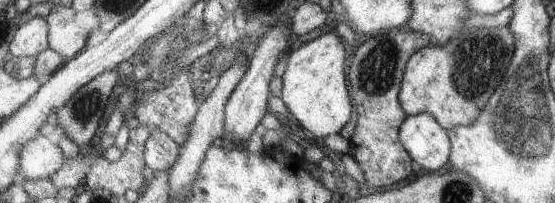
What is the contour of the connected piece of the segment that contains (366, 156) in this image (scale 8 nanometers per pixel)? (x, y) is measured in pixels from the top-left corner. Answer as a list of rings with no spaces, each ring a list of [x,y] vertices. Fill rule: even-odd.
[[[390,29],[384,33],[376,33],[366,39],[362,45],[356,45],[350,65],[346,71],[348,79],[348,95],[354,101],[356,109],[356,127],[348,141],[352,159],[358,163],[366,185],[370,187],[392,187],[402,181],[410,181],[412,175],[412,159],[402,143],[398,141],[398,131],[406,121],[406,113],[398,103],[400,83],[404,77],[406,61],[414,51],[422,51],[422,47],[430,45],[432,39],[428,35],[410,31],[410,29]]]

